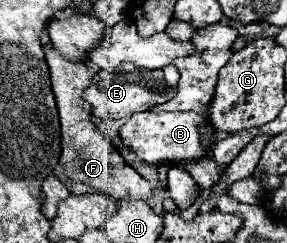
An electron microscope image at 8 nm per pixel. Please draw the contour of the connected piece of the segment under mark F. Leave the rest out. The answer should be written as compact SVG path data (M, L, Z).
M50 44L44 46L44 54L50 66L52 76L52 92L58 102L60 112L60 126L62 126L62 154L58 160L58 166L54 168L54 176L66 184L70 194L88 194L88 192L104 192L106 196L114 200L150 200L152 198L152 186L146 178L142 178L124 158L122 154L112 146L110 140L106 140L98 126L90 122L92 108L82 98L84 90L92 84L94 72L88 68L88 64L74 64L56 52Z

